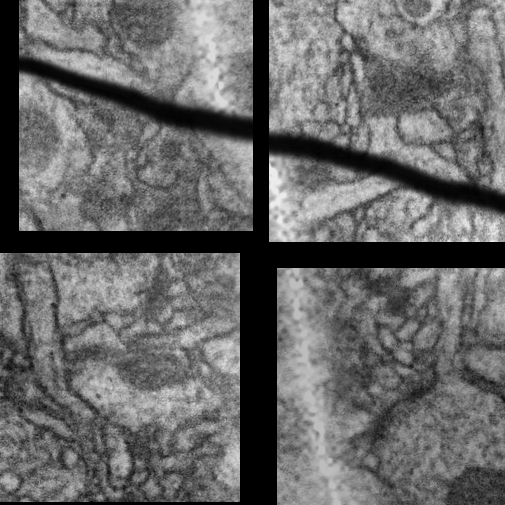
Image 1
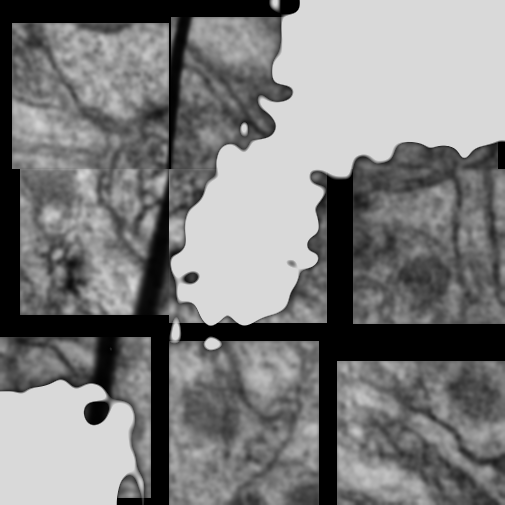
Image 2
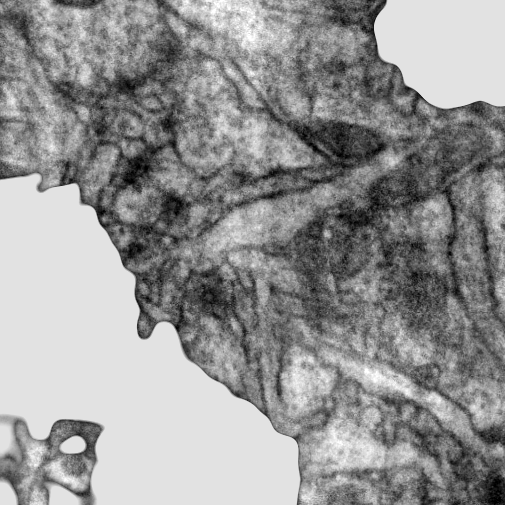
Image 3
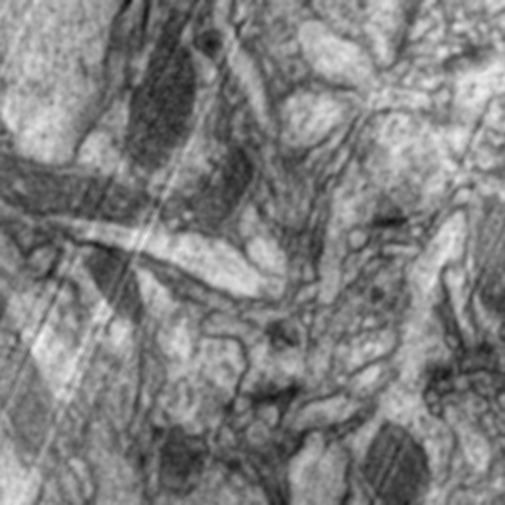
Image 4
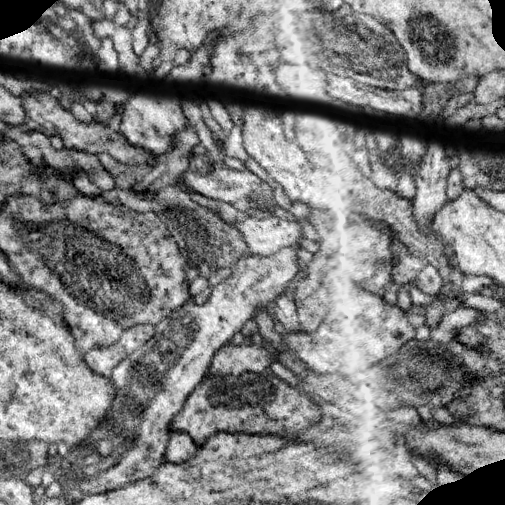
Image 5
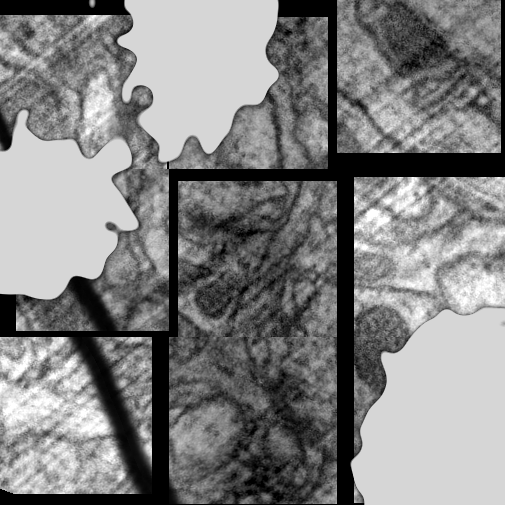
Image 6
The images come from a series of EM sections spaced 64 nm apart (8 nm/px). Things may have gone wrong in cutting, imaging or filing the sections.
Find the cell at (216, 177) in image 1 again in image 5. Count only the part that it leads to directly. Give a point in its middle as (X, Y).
(263, 237)

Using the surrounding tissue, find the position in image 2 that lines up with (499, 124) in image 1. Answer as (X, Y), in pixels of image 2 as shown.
(1, 344)

